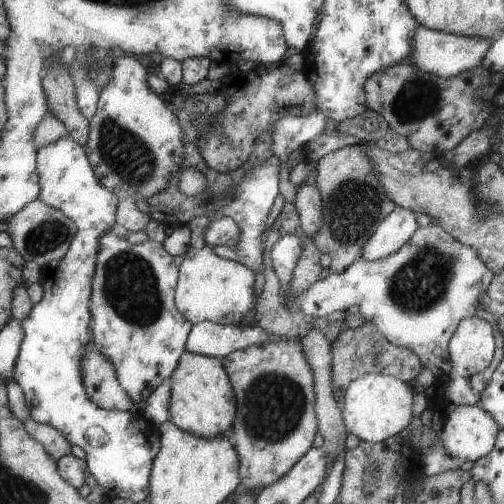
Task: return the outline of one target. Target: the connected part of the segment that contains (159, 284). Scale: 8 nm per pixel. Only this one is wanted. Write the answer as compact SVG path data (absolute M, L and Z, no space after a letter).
M109 228L99 238L98 266L94 274L94 290L90 294L89 309L92 349L103 353L115 366L119 384L133 402L145 400L164 378L170 376L185 352L186 338L193 325L173 304L173 286L177 284L177 266L165 252L162 243L146 239L132 245L121 235L119 228Z

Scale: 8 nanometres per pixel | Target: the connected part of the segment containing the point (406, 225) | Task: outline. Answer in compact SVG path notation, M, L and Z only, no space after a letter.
M395 207L370 236L357 260L371 262L389 257L406 244L418 227L414 211Z

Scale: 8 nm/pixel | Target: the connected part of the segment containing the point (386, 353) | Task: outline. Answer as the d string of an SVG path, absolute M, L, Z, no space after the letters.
M367 320L359 326L343 328L335 340L330 342L330 355L332 394L338 403L343 398L350 382L364 374L383 371L403 382L409 382L422 368L421 359L414 351L390 343L377 327Z

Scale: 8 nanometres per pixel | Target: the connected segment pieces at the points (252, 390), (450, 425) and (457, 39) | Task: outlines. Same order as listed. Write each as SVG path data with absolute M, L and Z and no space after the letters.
M276 336L259 344L231 351L223 357L230 385L237 402L235 422L231 426L232 445L240 454L241 489L255 495L261 488L278 481L314 446L318 432L317 395L314 393L313 370L302 353L301 340Z
M457 405L444 415L437 439L454 459L474 463L493 448L495 434L495 419L487 411L476 405Z
M419 25L410 40L410 56L406 59L417 70L438 77L450 77L473 67L479 67L482 56L489 50L494 38L464 37Z

